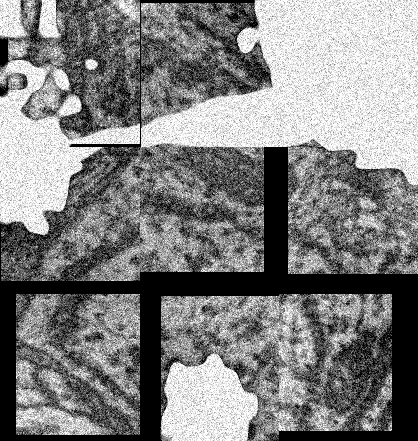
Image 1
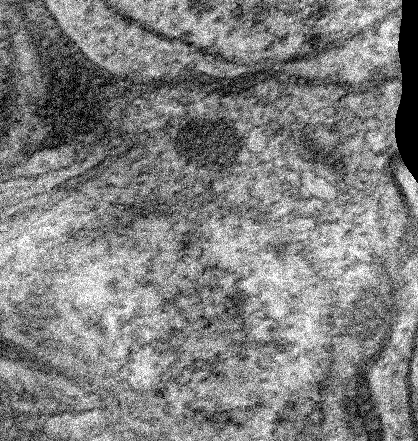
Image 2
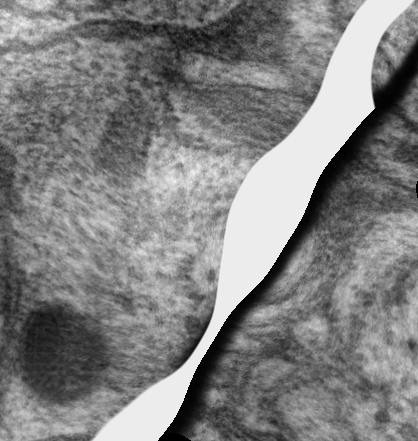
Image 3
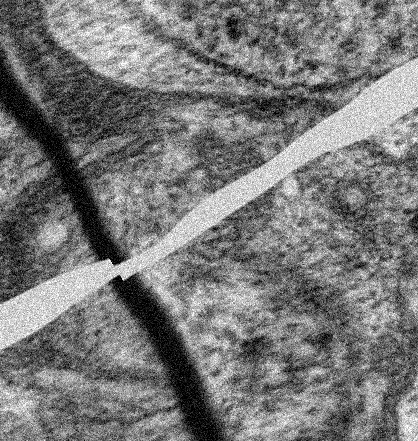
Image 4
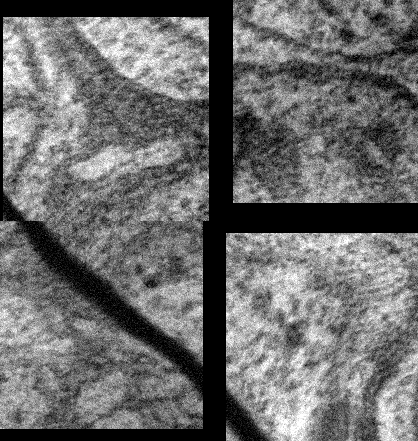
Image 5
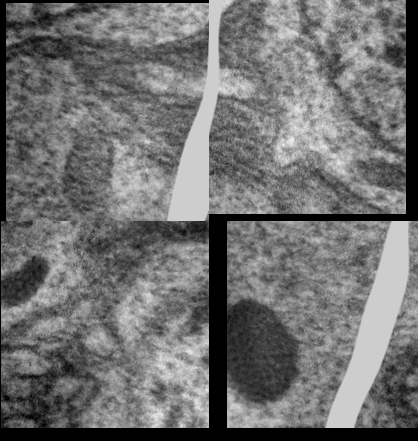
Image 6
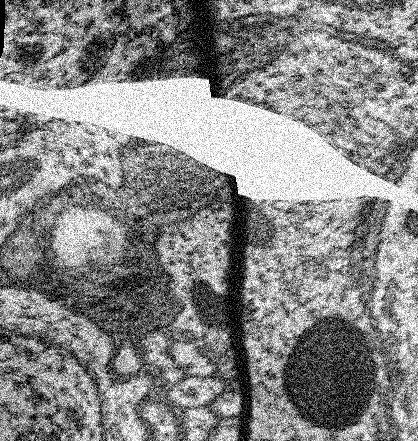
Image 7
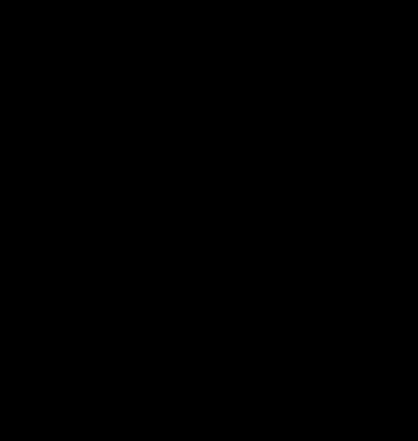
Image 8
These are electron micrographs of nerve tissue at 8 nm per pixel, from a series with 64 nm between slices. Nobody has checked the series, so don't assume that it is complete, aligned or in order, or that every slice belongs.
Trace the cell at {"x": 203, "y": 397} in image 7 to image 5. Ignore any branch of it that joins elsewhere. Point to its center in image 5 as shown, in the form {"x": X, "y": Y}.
{"x": 152, "y": 387}

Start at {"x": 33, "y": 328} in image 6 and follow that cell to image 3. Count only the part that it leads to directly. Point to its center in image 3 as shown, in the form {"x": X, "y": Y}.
{"x": 259, "y": 315}

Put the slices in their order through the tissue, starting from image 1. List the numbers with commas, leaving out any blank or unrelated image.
1, 2, 4, 5, 3, 6, 7

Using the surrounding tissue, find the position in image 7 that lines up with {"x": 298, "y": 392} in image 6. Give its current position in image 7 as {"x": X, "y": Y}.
{"x": 292, "y": 420}

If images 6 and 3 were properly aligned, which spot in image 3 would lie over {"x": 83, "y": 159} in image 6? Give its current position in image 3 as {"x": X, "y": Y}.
{"x": 116, "y": 146}

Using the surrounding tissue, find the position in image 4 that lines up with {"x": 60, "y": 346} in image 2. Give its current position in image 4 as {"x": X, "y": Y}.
{"x": 118, "y": 346}

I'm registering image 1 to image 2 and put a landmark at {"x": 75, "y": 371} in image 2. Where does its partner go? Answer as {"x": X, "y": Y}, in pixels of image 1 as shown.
{"x": 99, "y": 383}

